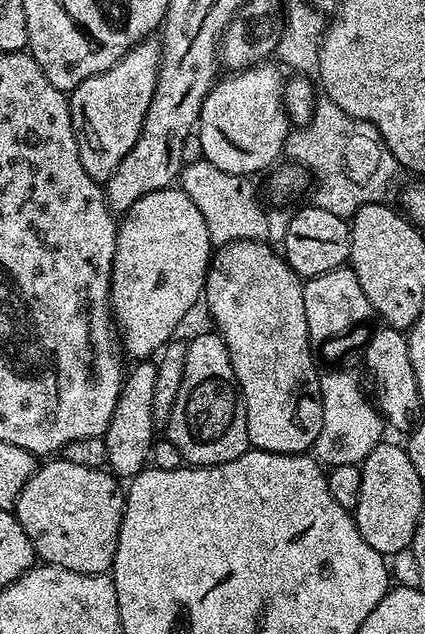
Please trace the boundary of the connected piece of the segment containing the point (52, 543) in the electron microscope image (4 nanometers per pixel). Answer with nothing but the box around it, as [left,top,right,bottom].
[16,458,126,574]

